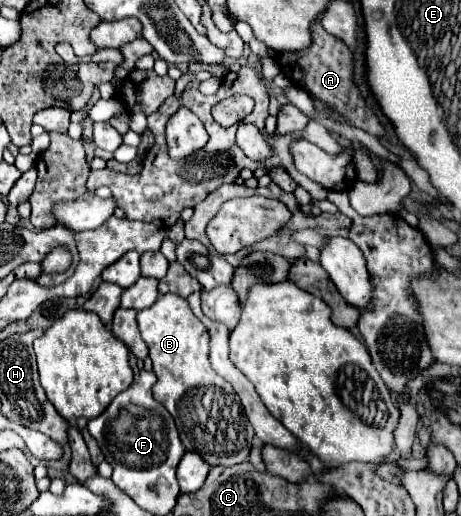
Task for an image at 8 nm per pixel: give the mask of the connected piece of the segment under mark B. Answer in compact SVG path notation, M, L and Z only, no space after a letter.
M161 295L157 303L153 303L149 309L143 309L137 313L139 331L143 335L143 341L149 347L149 357L153 361L153 373L157 375L157 383L153 385L153 397L165 405L165 409L175 419L175 425L179 429L181 443L187 451L193 451L201 455L211 467L223 465L231 467L237 463L243 463L251 451L253 441L253 427L247 421L247 415L243 413L243 407L229 383L221 379L209 365L209 335L205 331L205 325L193 315L187 301L179 295Z

